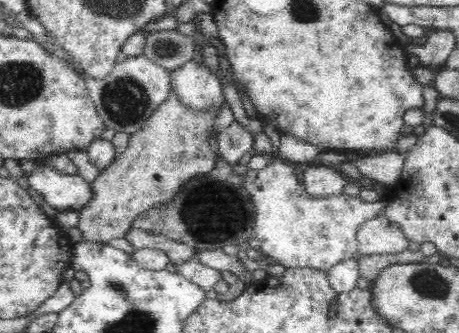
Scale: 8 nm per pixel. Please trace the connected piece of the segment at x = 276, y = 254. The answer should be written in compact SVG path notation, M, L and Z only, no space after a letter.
M279 157L262 170L243 174L244 190L253 204L253 230L264 256L287 268L326 271L338 262L354 258L358 228L387 208L387 201L363 202L359 197L334 194L315 198L296 176L296 165Z

